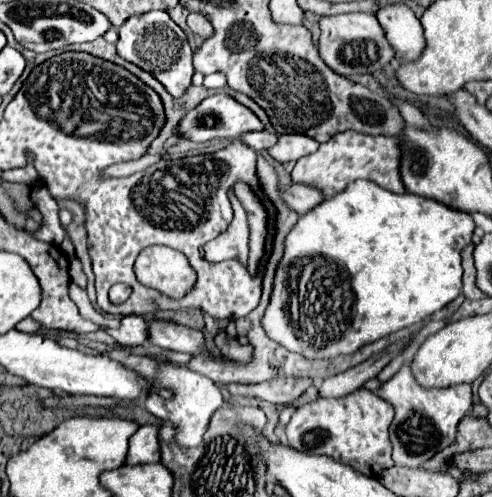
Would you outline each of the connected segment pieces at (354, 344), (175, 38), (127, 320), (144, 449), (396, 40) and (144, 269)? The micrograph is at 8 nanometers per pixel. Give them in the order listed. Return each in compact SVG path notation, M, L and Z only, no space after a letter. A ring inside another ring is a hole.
M356 180L348 184L344 192L324 200L314 210L300 216L296 226L288 232L284 240L284 256L280 258L274 274L270 304L262 316L262 328L270 340L288 352L302 354L310 360L332 360L336 356L352 354L370 342L428 318L462 292L460 250L472 242L472 230L474 222L466 212L450 210L444 204L416 194L394 194L372 180ZM300 258L322 258L340 268L340 294L332 296L332 306L328 306L330 298L320 296L314 288L310 290L312 272L308 270L308 264L292 268L290 304L288 270Z
M154 10L154 12L132 16L118 30L118 34L120 34L120 38L116 42L116 52L124 60L150 72L172 94L172 98L180 98L188 90L188 86L192 84L192 74L194 74L192 48L186 40L186 34L168 16L168 12Z
M125 316L118 328L104 327L104 329L120 345L143 345L148 339L148 322L145 320L144 316Z
M158 424L140 426L140 430L130 438L126 464L146 464L160 460L160 440L158 440Z
M388 4L376 12L376 18L386 32L388 42L396 50L396 60L416 60L422 54L422 50L424 50L422 24L406 4Z
M150 246L150 248L142 250L136 260L136 276L142 284L152 286L172 298L184 296L188 290L192 290L192 286L196 282L196 272L190 268L186 256L182 256L180 252L166 248L166 246Z

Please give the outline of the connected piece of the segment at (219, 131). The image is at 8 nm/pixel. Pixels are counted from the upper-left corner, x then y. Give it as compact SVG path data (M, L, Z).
M214 94L206 100L202 100L194 110L190 110L182 120L180 124L176 126L176 132L182 136L182 138L188 138L192 142L208 142L212 138L228 138L228 140L234 140L246 132L252 132L252 130L262 130L262 122L246 108L242 106L240 102L236 102L232 96L228 94Z

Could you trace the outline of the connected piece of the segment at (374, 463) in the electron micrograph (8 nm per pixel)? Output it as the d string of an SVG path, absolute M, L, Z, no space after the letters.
M358 388L356 392L346 394L342 398L318 398L316 402L300 406L296 410L296 414L292 416L290 424L286 426L286 436L288 436L288 444L300 452L324 454L340 464L352 466L354 470L362 472L364 476L378 478L380 472L384 472L384 468L394 466L394 462L390 458L392 442L388 438L388 428L390 428L392 418L394 418L394 408L388 402L384 402L382 398L378 398L374 392L370 392L366 388Z

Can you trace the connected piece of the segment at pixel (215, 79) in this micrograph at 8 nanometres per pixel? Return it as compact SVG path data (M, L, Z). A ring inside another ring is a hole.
M216 72L216 74L208 74L204 78L204 86L206 88L214 88L214 90L220 90L226 86L226 76L222 72Z

